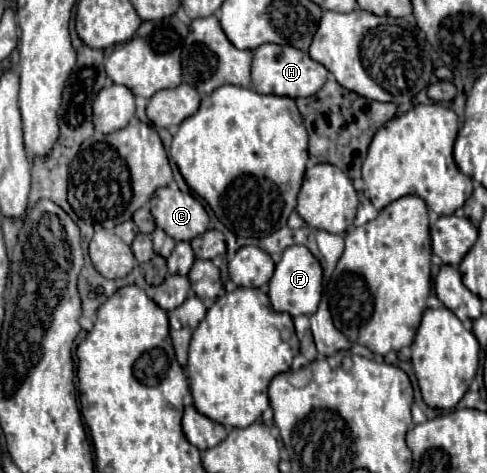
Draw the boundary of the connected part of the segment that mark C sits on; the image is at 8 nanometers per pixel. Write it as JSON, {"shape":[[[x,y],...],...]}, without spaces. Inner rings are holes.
{"shape":[[[165,186],[155,192],[149,202],[151,214],[161,230],[177,242],[191,242],[209,226],[209,216],[201,202],[177,186]]]}

